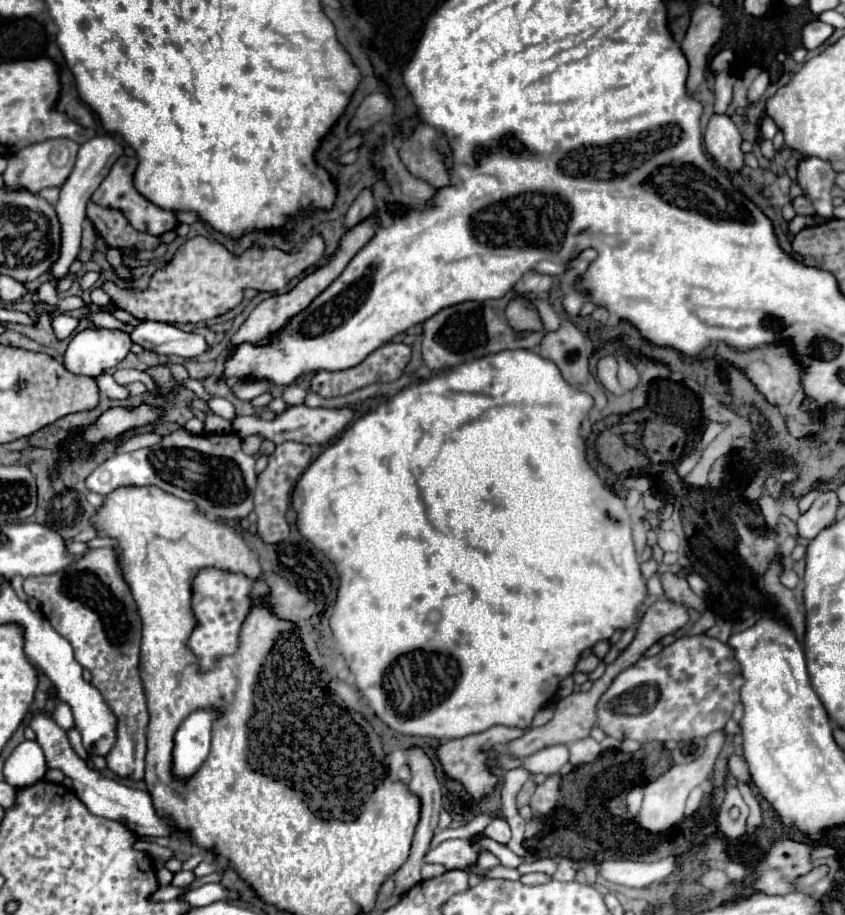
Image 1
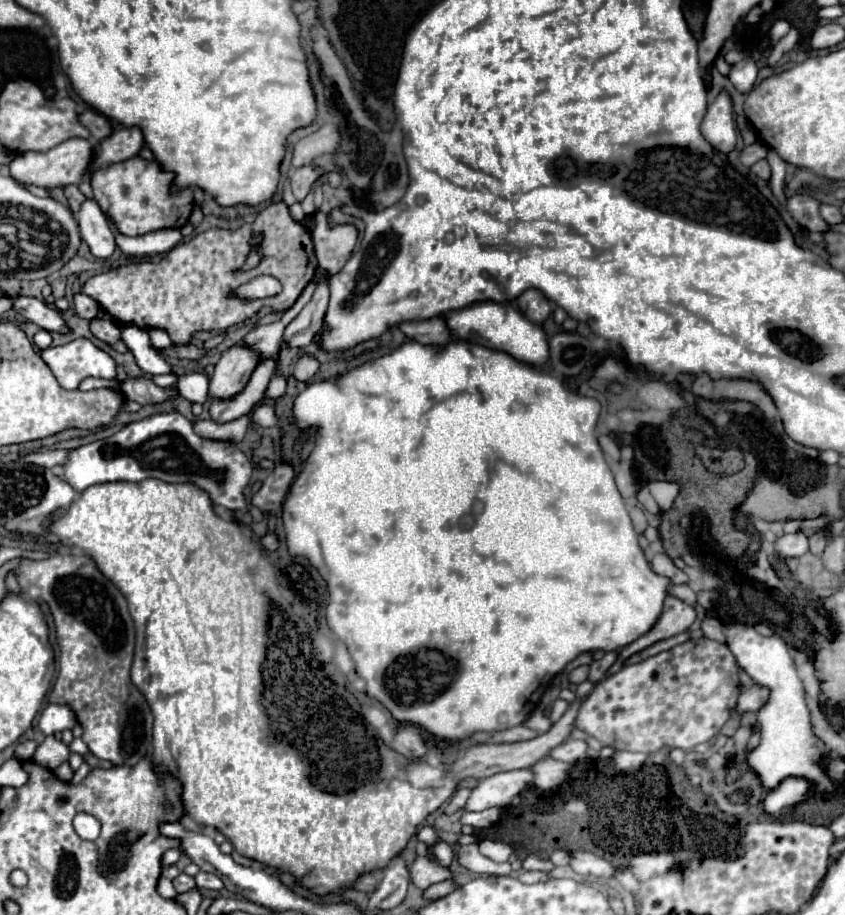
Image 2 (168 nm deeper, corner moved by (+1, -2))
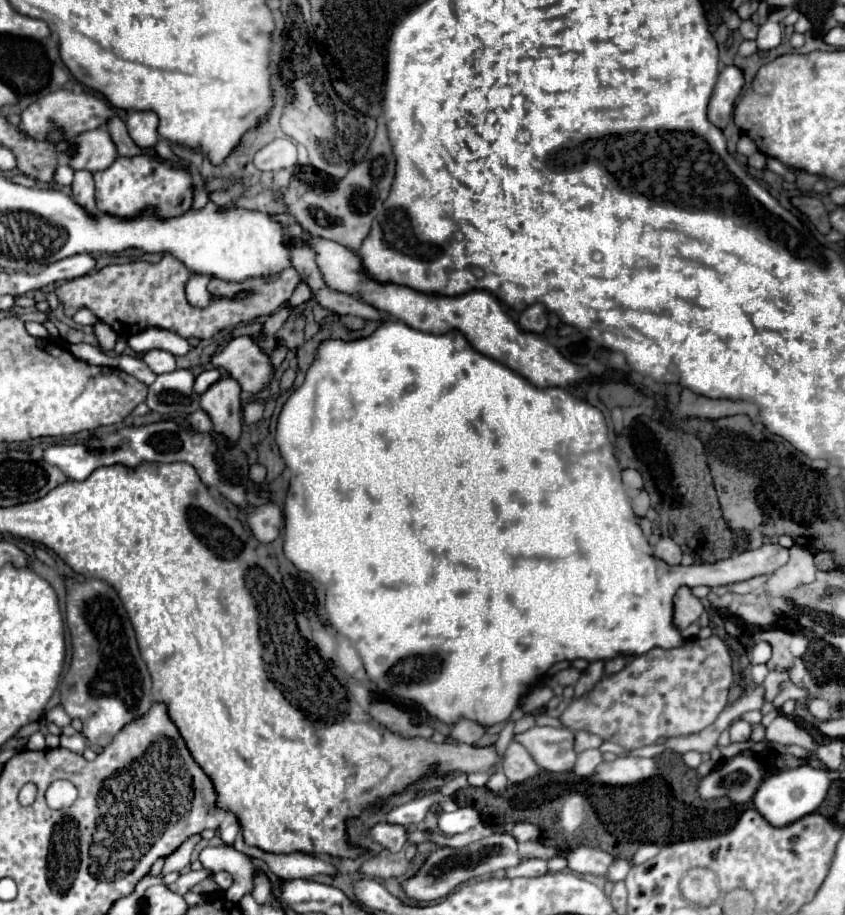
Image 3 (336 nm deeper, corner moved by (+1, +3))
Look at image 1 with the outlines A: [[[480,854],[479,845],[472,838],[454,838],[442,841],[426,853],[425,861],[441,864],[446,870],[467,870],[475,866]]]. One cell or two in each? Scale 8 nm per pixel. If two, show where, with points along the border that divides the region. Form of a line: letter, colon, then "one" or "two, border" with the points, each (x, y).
A: one

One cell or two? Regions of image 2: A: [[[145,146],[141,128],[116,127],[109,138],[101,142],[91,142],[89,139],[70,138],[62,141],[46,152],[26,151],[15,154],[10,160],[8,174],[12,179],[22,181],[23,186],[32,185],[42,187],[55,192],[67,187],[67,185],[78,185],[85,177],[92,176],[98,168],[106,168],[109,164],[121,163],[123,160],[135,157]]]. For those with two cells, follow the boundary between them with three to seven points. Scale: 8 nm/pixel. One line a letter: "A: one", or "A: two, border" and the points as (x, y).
A: two, border (94, 143), (90, 160), (86, 176)

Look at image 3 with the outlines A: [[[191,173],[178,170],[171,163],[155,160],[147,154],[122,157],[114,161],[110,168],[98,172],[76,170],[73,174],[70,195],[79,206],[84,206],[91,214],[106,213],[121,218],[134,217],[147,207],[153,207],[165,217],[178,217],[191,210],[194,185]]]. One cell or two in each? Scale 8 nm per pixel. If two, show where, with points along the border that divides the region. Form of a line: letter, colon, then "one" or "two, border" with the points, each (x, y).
A: two, border (93, 172), (94, 200), (99, 212)

